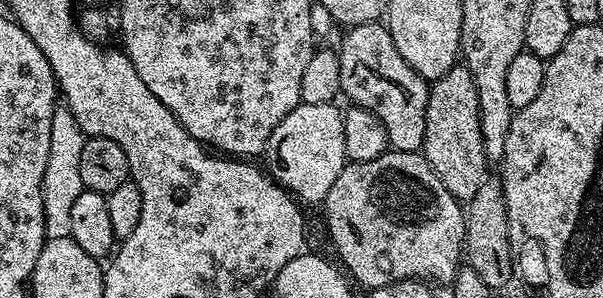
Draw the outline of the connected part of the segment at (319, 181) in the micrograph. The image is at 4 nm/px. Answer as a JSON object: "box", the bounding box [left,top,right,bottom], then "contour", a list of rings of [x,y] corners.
{"box":[262,102,346,203],"contour":[[[301,102],[274,128],[262,158],[268,161],[266,170],[293,198],[304,202],[323,203],[334,180],[346,165],[344,116],[341,107],[331,102],[308,104]]]}

